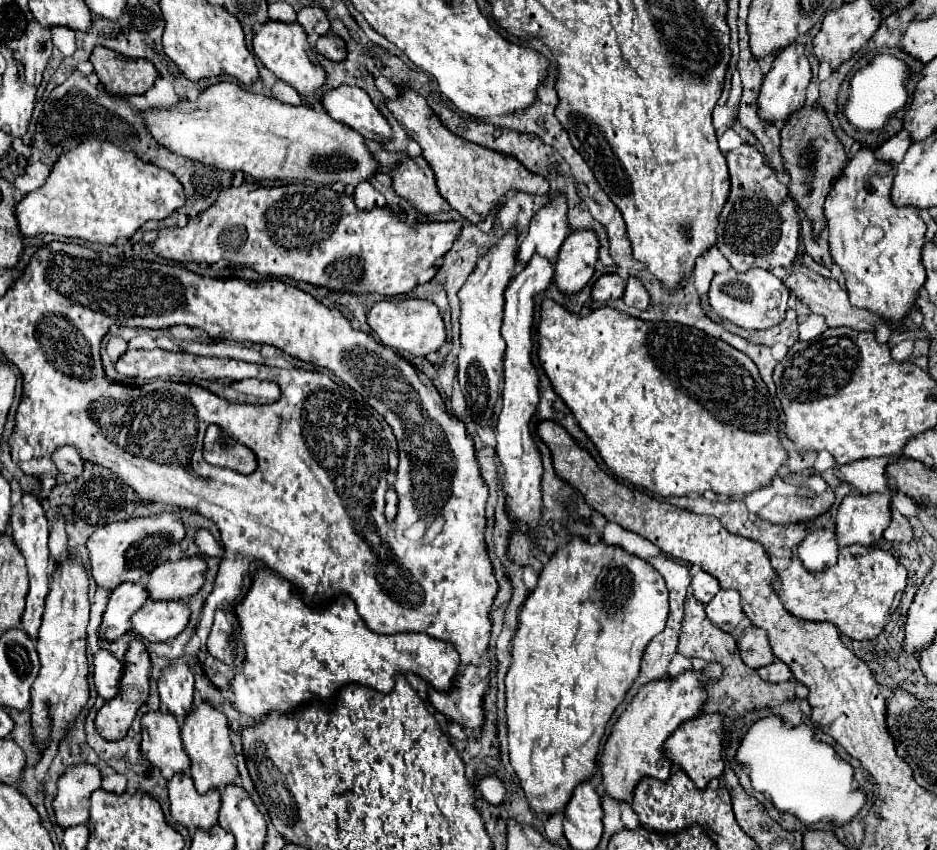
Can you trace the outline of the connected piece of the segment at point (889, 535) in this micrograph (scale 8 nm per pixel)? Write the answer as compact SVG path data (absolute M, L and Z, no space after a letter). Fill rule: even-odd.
M892 506L891 508L890 527L884 531L884 539L886 541L900 541L900 543L908 543L912 539L912 525L910 521Z

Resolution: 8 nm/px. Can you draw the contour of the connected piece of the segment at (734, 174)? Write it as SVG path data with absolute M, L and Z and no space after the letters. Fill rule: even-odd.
M742 145L726 155L732 191L718 217L718 249L730 265L744 273L748 269L792 267L798 249L798 213L788 187L778 183L776 171L764 163L764 157L752 147Z

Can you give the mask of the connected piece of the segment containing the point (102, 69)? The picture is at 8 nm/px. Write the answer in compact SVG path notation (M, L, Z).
M96 47L90 57L94 73L104 89L118 95L144 95L156 81L158 71L146 59L128 59L106 47Z

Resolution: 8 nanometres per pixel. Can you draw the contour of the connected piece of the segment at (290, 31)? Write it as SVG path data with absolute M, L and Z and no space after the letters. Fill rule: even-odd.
M268 21L260 27L254 35L254 53L258 59L282 81L286 81L290 87L294 87L304 97L314 97L324 91L326 83L326 71L322 71L320 63L316 63L308 53L312 53L312 47L306 41L306 31L300 23L280 23L280 21Z

